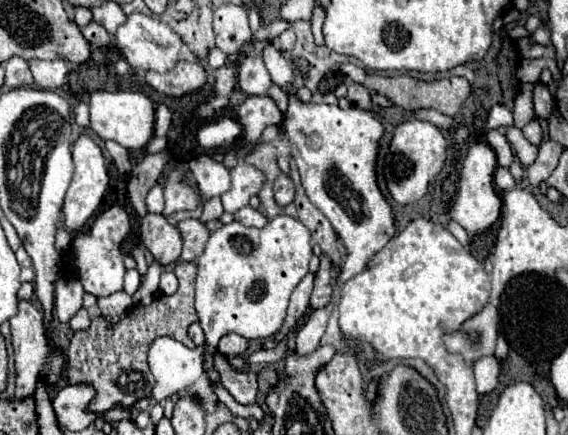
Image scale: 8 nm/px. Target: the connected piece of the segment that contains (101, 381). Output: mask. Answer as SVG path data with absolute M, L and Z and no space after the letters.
M178 262L174 274L180 282L178 292L172 296L158 294L150 306L132 308L116 326L108 328L102 318L94 318L90 328L76 332L68 348L68 366L66 376L70 384L88 382L96 388L96 398L90 404L92 412L104 414L112 408L134 408L142 396L150 396L154 388L154 376L146 362L148 346L160 338L170 336L182 340L188 348L194 348L194 342L188 338L188 326L196 322L194 310L194 278L198 266L194 262Z

